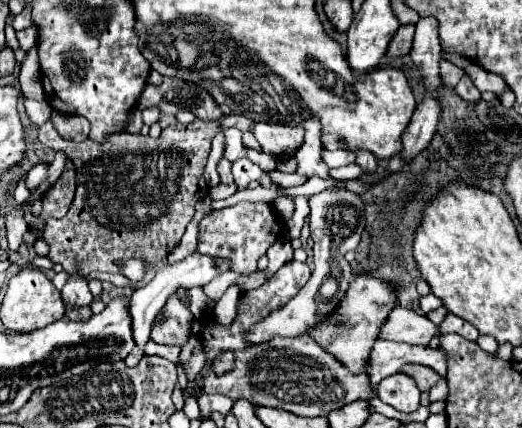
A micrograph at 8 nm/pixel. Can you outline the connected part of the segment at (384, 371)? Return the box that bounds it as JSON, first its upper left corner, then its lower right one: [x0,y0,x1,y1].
[370,340,448,382]

